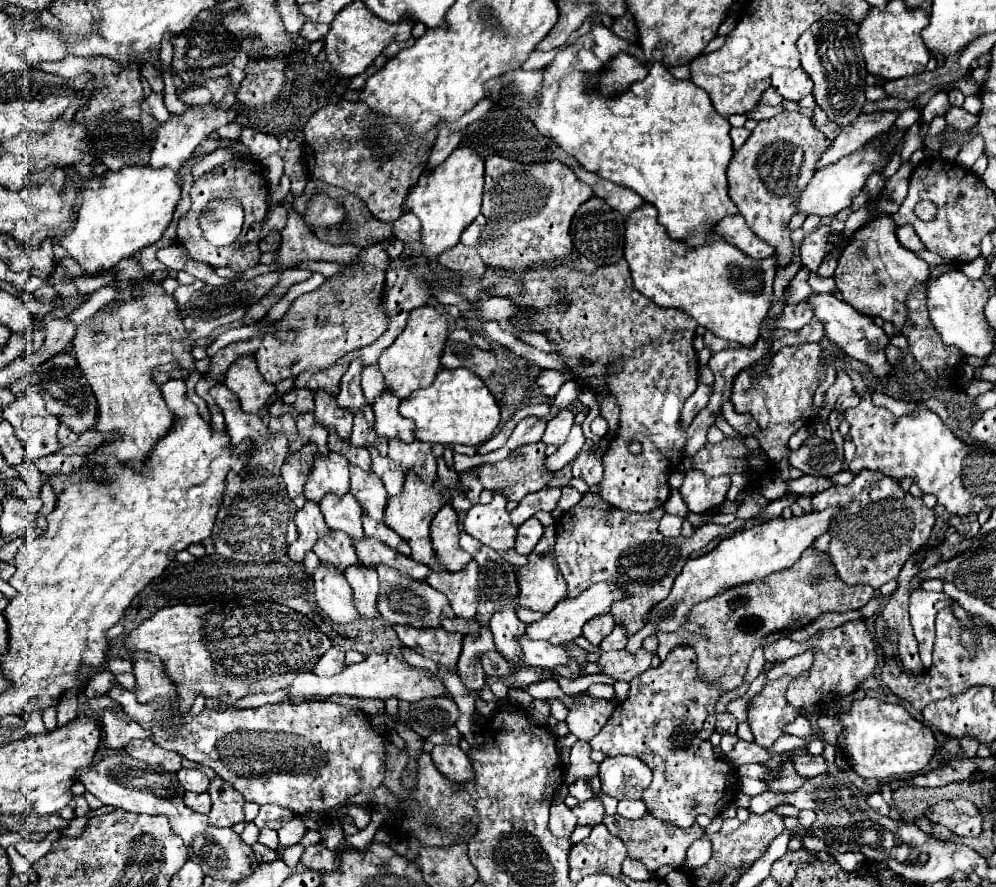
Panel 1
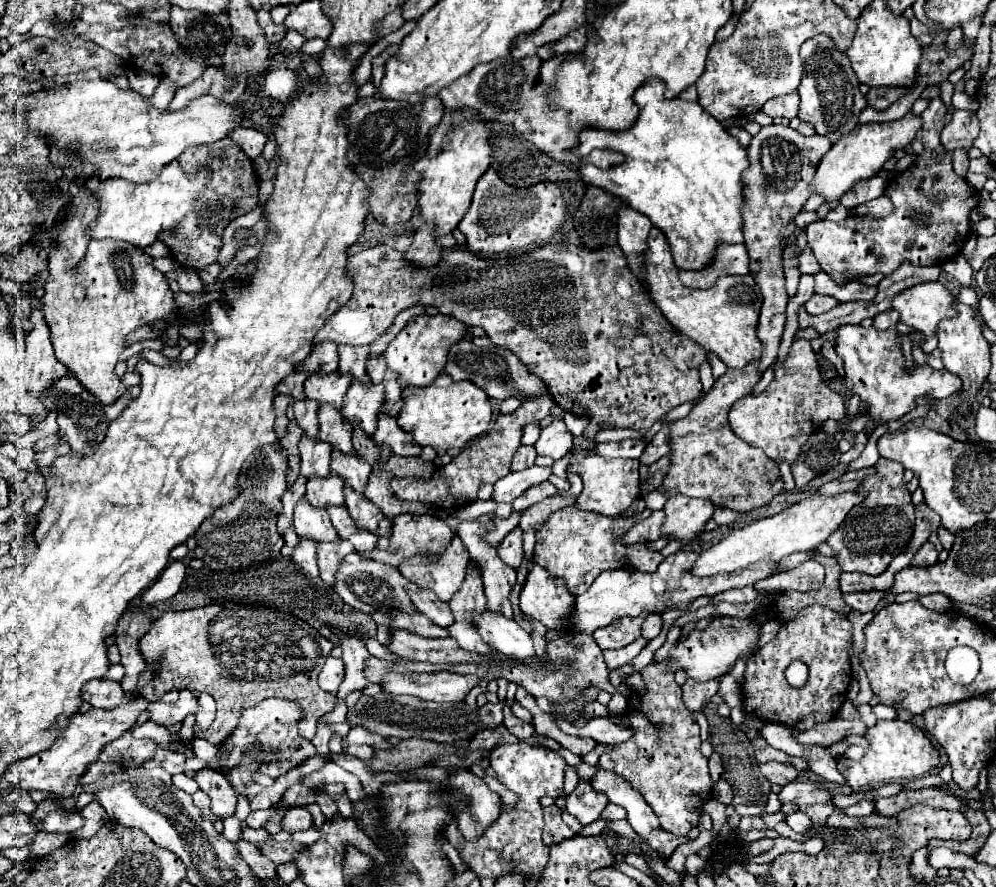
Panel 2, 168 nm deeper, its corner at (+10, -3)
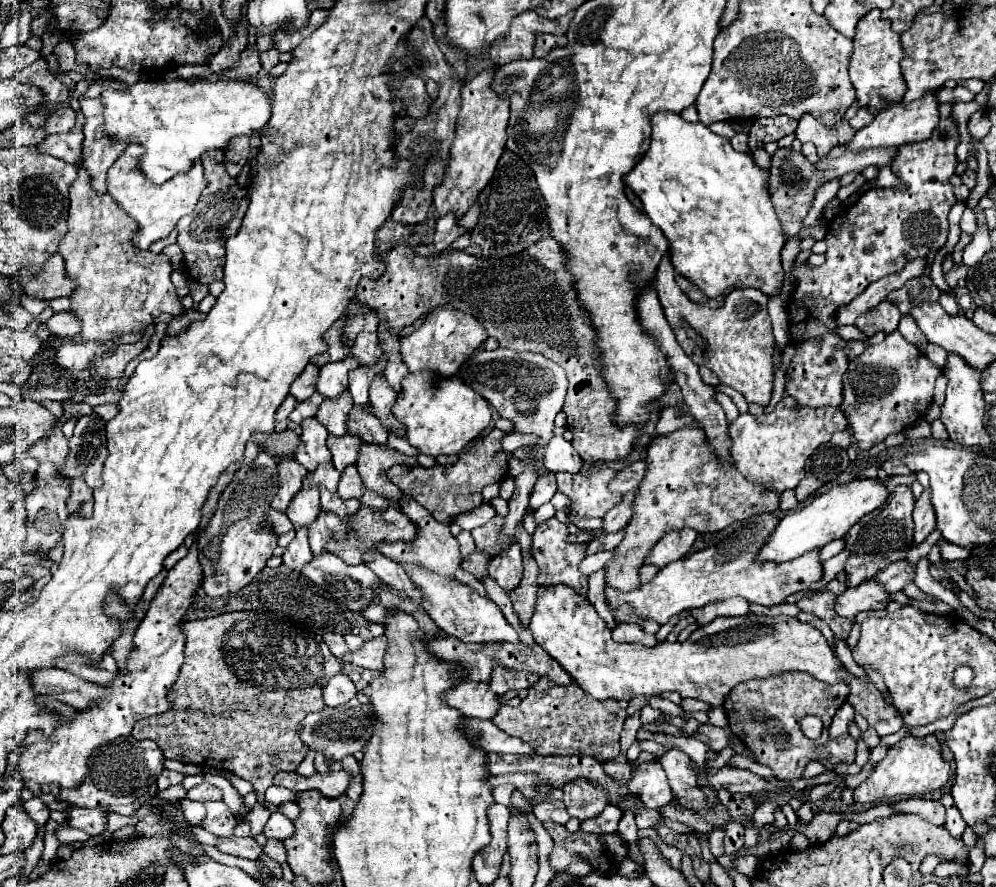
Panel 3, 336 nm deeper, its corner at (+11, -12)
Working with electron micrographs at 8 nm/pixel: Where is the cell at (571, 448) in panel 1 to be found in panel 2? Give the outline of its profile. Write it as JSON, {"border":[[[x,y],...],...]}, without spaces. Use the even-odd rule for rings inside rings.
{"border":[[[533,465],[525,471],[519,471],[519,473],[509,473],[495,483],[495,491],[493,491],[491,499],[497,503],[511,503],[527,487],[533,487],[535,483],[545,481],[549,475],[551,475],[551,467],[537,467],[537,465]]]}

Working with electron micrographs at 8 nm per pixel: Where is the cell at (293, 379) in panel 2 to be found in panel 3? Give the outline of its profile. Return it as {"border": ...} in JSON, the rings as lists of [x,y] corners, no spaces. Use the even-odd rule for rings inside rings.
{"border":[[[308,364],[306,370],[292,382],[290,386],[290,394],[302,402],[302,400],[308,400],[312,394],[314,394],[314,382],[318,378],[318,366],[314,364]]]}

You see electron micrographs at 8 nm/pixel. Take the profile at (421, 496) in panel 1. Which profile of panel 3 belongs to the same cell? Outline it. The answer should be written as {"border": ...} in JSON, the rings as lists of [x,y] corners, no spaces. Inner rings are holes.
{"border":[[[362,444],[362,450],[360,450],[358,462],[356,462],[364,486],[368,490],[384,496],[386,500],[398,504],[402,500],[402,492],[386,476],[386,472],[394,464],[404,464],[404,466],[412,468],[412,466],[418,466],[418,460],[414,456],[406,456],[406,454],[392,450],[388,446],[366,446],[366,444]]]}

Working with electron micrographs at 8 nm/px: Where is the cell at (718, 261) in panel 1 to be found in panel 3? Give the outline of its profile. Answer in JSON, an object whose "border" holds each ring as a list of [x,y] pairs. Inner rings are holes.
{"border":[[[664,254],[660,260],[654,288],[664,308],[664,314],[676,334],[676,340],[684,348],[684,352],[698,366],[708,366],[714,374],[718,374],[722,384],[728,384],[734,390],[742,392],[748,402],[766,406],[772,394],[772,380],[774,380],[774,368],[772,368],[774,336],[766,310],[768,296],[756,288],[742,288],[742,290],[732,290],[722,308],[714,310],[706,304],[696,304],[674,282],[674,270],[668,254]],[[682,322],[686,322],[692,330],[696,330],[700,338],[706,342],[706,348],[702,352],[698,352],[696,342],[686,336]]]}

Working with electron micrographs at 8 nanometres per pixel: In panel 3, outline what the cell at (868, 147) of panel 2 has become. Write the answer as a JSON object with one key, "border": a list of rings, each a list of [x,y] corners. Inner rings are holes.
{"border":[[[926,94],[926,98],[920,98],[918,102],[912,102],[910,106],[904,106],[902,102],[898,102],[898,106],[888,106],[886,110],[880,110],[874,122],[860,128],[854,134],[854,138],[846,142],[844,146],[856,152],[866,150],[866,148],[900,148],[904,144],[928,140],[936,126],[938,126],[938,102],[934,94]]]}

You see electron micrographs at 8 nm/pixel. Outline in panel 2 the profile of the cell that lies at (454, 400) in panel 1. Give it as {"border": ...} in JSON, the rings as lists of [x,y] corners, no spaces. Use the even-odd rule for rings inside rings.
{"border":[[[441,373],[431,385],[403,391],[403,407],[397,415],[401,429],[413,435],[415,443],[433,447],[435,451],[447,451],[451,447],[463,447],[473,437],[487,431],[491,423],[491,403],[483,389],[471,381],[453,381],[447,373]]]}

